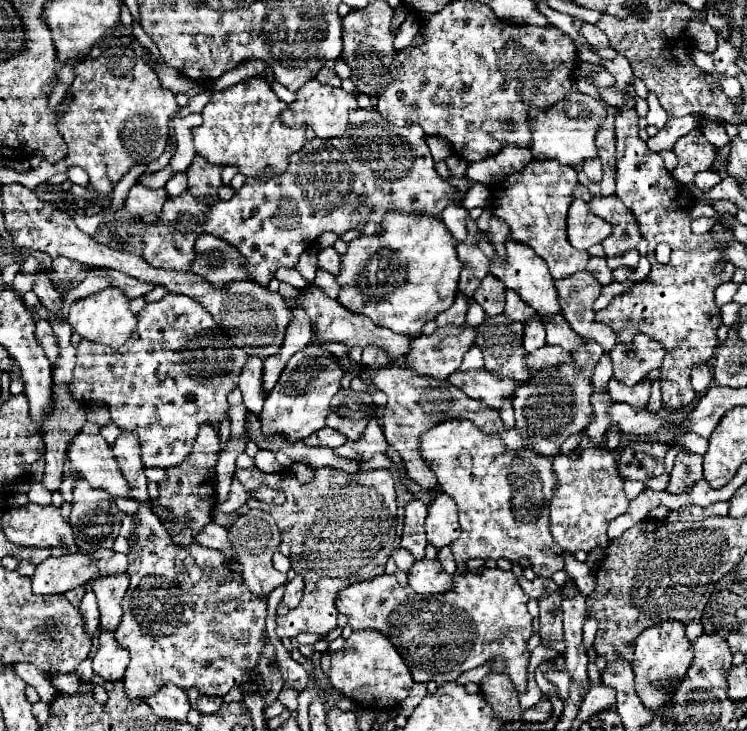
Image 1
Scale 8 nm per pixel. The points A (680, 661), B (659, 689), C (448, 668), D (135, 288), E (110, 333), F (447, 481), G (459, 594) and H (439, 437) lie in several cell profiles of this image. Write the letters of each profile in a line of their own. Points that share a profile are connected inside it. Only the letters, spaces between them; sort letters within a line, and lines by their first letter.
A B
C G
D
E
F H

